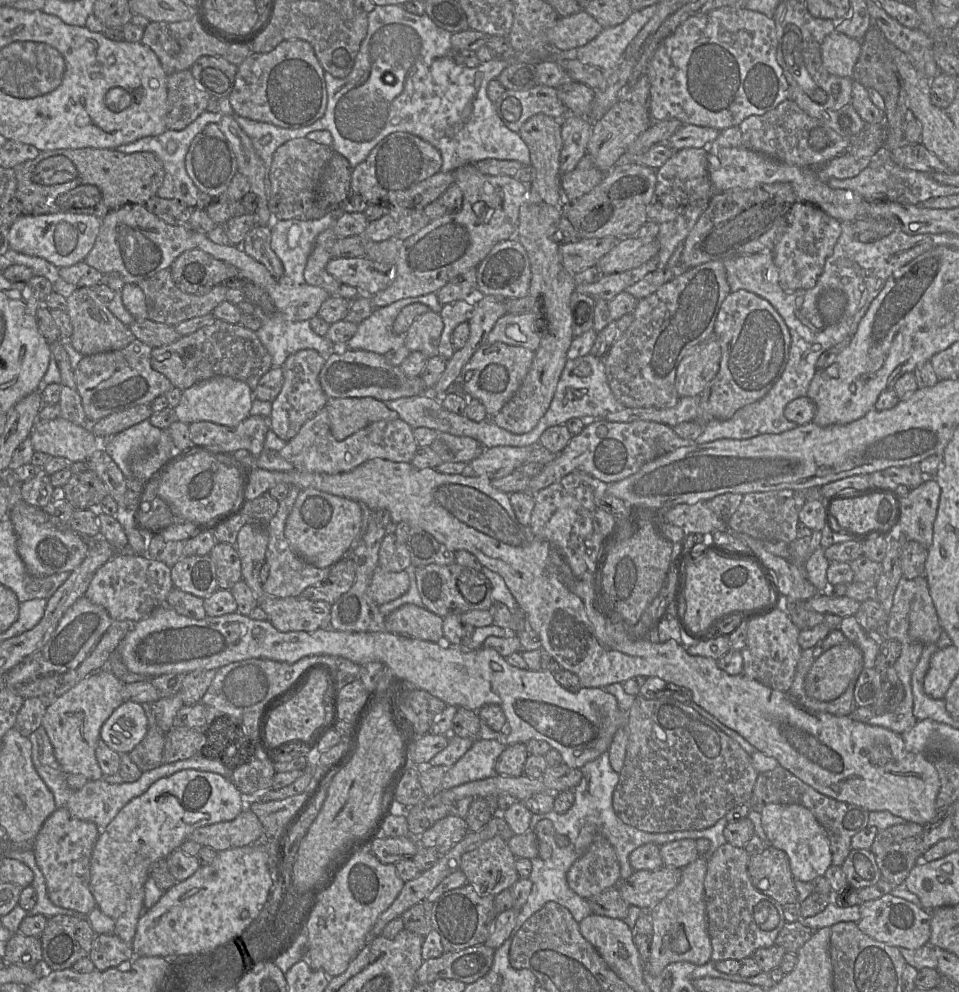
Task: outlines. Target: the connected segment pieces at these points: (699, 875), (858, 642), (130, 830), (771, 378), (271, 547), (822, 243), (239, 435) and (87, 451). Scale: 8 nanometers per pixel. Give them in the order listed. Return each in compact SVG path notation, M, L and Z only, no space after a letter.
M699 857L685 868L677 886L648 913L653 924L650 957L645 969L658 976L664 968L674 962L690 962L704 965L711 961L712 946L707 928L704 880L707 861Z
M855 616L844 617L839 624L839 629L845 637L855 644L863 655L863 668L874 668L878 647L882 638L872 638L858 623Z
M184 769L156 781L142 795L128 802L100 833L91 857L90 888L97 907L115 921L115 932L124 942L131 944L144 907L145 883L150 876L152 864L167 856L195 829L235 819L246 807L246 795L235 784L220 774L195 769Z
M747 290L731 291L718 311L714 334L721 347L719 371L700 394L697 422L704 425L713 419L728 420L742 407L762 399L780 379L789 359L791 335L777 310L764 298Z
M290 486L287 497L279 502L276 515L267 524L269 541L266 549L265 562L269 565L270 573L268 579L262 583L262 587L267 594L277 598L299 597L307 587L326 579L331 569L331 567L317 568L302 560L291 549L284 535L287 517L301 491L302 490L297 486Z
M796 201L785 214L787 227L772 248L779 285L787 292L812 288L841 235L841 222L811 203Z
M249 415L237 426L225 426L209 421L189 424L193 447L203 447L231 456L237 450L247 450L257 458L262 450L270 419Z
M37 415L30 439L35 451L63 457L72 463L85 461L96 451L96 436L92 431L61 416L38 421Z

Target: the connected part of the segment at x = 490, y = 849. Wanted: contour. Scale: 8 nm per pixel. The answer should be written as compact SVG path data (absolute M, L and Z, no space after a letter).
M495 836L465 853L460 870L481 895L495 897L503 890L511 889L519 879L516 859L508 841Z

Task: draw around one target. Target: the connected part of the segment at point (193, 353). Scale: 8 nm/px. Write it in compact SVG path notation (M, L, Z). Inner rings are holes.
M215 320L211 325L200 328L196 332L182 336L177 341L153 348L150 356L151 367L163 374L175 388L181 391L197 382L215 376L228 376L245 382L254 391L259 379L272 367L272 358L263 346L255 331L238 324L231 324L223 320Z

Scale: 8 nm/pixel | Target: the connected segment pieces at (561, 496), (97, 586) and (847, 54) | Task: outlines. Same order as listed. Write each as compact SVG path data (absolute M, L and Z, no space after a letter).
M575 470L534 495L530 528L535 536L554 545L564 556L573 575L581 578L587 571L585 540L594 533L593 517L596 482L589 474Z
M117 552L93 576L84 597L104 607L111 618L118 621L138 622L155 609L166 605L173 582L171 568L148 555Z
M834 31L822 41L822 63L832 75L853 77L854 68L861 53L861 47L861 41Z

